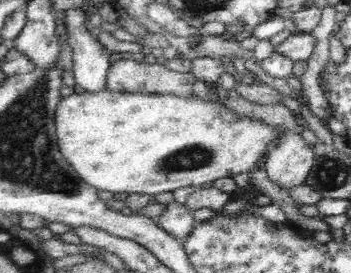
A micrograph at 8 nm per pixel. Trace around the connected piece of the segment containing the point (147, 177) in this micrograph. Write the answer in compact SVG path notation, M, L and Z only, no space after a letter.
M85 91L85 93L73 93L73 95L65 97L59 103L59 109L55 111L55 127L57 127L57 139L59 139L59 149L61 149L63 157L75 167L75 171L79 173L79 177L85 183L89 183L91 187L95 187L99 191L109 191L113 195L117 195L117 193L127 193L127 195L143 193L143 195L151 195L151 197L157 197L161 193L175 191L181 187L193 187L193 185L203 187L203 183L213 183L221 177L235 177L239 173L249 173L289 133L281 125L269 125L269 123L263 123L261 119L251 119L251 117L237 117L235 111L223 107L221 103L201 101L193 95L191 97L177 97L171 93L115 93L115 91L97 91L97 93Z

